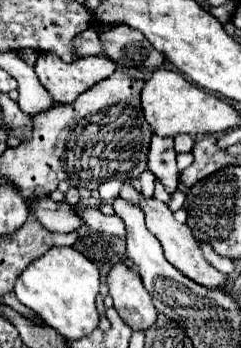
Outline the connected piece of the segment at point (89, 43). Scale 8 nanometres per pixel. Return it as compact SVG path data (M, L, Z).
M86 29L82 33L78 33L72 41L74 45L74 53L78 57L86 57L86 55L100 55L102 53L102 45L98 39L98 31L96 29Z

